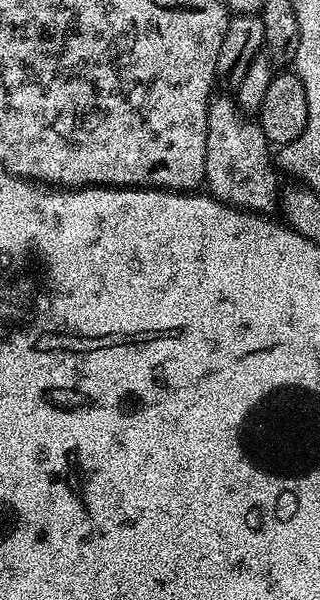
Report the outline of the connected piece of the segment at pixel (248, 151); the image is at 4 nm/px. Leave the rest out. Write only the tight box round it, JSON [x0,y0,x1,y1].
[205,94,279,213]

